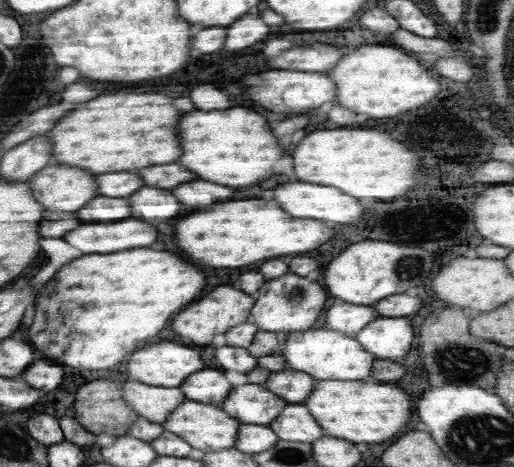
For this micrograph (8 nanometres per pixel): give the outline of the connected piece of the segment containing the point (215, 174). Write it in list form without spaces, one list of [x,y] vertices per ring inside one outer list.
[[[233,107],[225,111],[189,111],[187,115],[183,115],[183,147],[187,147],[187,155],[183,155],[179,163],[183,163],[187,171],[195,171],[195,175],[199,175],[201,179],[227,187],[247,187],[267,179],[271,167],[283,155],[271,129],[267,127],[267,121],[259,113],[245,107]]]

